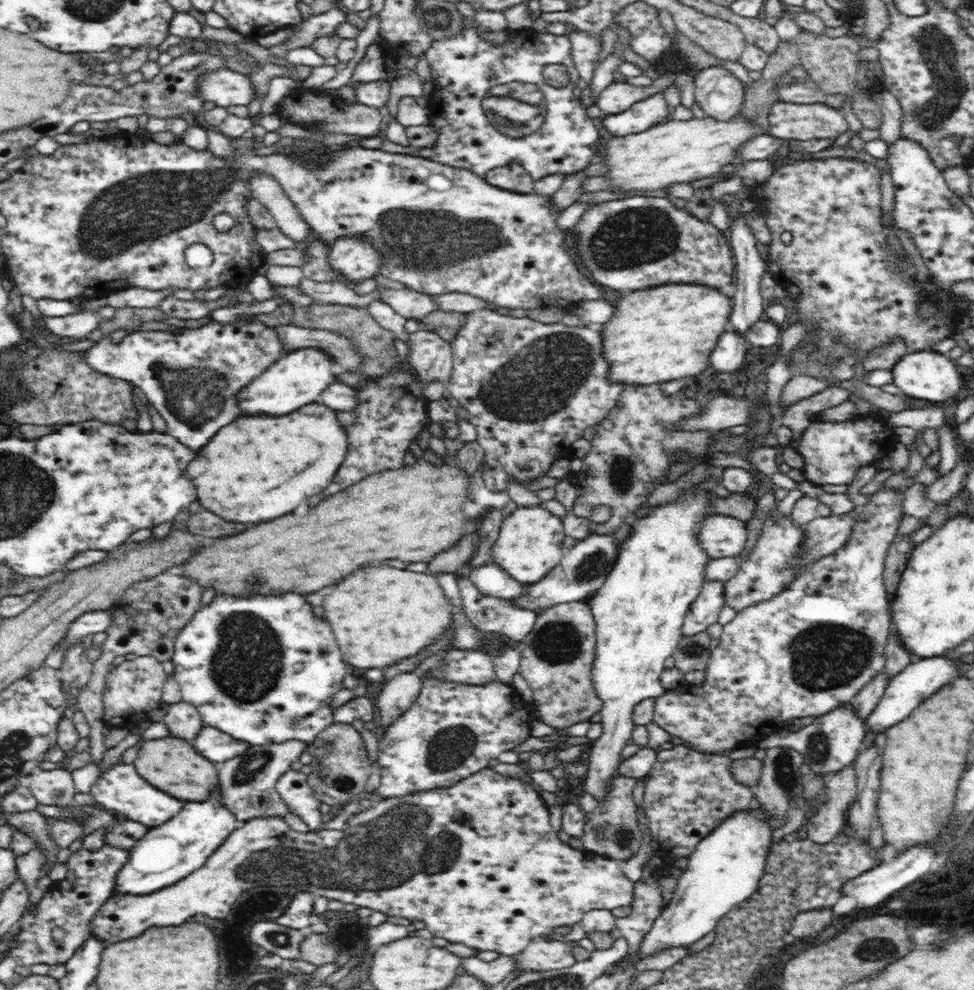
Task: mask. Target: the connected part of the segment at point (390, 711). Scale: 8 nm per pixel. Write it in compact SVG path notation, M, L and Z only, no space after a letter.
M417 672L402 673L385 681L375 704L375 724L381 726L385 732L388 731L388 726L396 722L418 698L421 682L422 678Z

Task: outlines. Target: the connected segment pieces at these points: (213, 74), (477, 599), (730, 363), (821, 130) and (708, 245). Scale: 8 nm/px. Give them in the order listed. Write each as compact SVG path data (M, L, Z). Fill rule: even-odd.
M224 67L202 73L197 78L196 93L201 102L212 102L216 107L248 106L255 97L248 74Z
M457 576L463 610L477 629L520 642L534 628L535 611L512 605L506 599L480 595L473 582Z
M728 332L724 334L724 338L720 338L720 352L718 356L712 358L710 366L718 372L734 373L735 370L741 368L745 362L744 354L750 347L748 342L744 342L744 336L736 336L736 332Z
M778 100L773 104L767 120L770 126L770 135L792 141L810 141L822 138L824 140L832 140L832 138L838 138L838 136L849 130L848 122L842 112L819 102L798 104Z
M633 196L598 203L575 225L580 263L608 288L626 292L682 282L722 289L731 288L735 280L727 233L676 207L670 197Z

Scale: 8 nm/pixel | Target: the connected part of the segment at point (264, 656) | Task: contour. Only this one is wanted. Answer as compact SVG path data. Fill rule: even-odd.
M284 592L284 594L268 594L268 596L250 596L250 598L242 598L242 596L215 596L214 600L205 607L201 607L196 614L192 615L192 620L178 632L176 640L174 640L174 654L172 656L174 666L173 677L180 685L181 695L184 702L189 702L197 708L205 726L212 726L214 729L222 731L222 733L232 736L236 740L249 742L251 745L268 745L270 742L282 744L288 741L300 741L303 744L312 744L316 738L327 730L334 722L334 714L336 705L333 697L342 688L344 678L350 674L350 669L344 662L344 656L336 644L336 638L332 634L330 624L324 618L318 618L312 610L312 606L306 602L306 598L302 594L294 594L294 592Z

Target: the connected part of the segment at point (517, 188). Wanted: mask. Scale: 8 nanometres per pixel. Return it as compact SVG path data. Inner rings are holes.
M510 162L483 174L484 180L492 186L520 194L534 193L535 180L521 164Z

